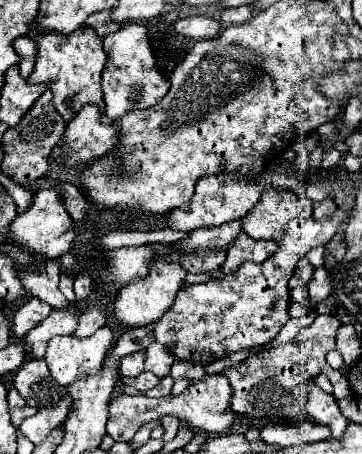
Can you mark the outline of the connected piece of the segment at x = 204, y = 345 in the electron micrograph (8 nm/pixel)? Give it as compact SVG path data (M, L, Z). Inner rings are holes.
M337 211L333 215L333 219L329 221L301 221L301 219L293 219L291 223L285 225L283 235L277 239L277 251L267 257L263 263L243 263L235 273L225 275L223 279L211 279L207 283L201 285L191 285L187 289L181 289L175 297L175 303L171 305L171 309L155 323L153 332L155 341L159 341L161 345L169 347L169 351L183 361L203 361L203 363L211 363L217 359L227 357L229 353L235 353L239 349L249 349L253 345L263 345L269 343L281 329L283 325L289 321L289 279L291 273L295 269L295 263L299 261L299 257L307 255L311 249L315 249L317 245L327 245L331 241L331 237L337 233L341 225L341 211Z

